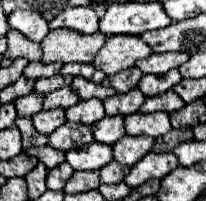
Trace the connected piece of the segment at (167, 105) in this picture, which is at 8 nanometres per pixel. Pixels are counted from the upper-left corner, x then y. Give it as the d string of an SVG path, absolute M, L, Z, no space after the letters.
M168 90L164 94L158 94L158 96L152 96L152 98L146 98L146 102L140 106L140 112L156 112L156 110L164 110L164 112L176 112L184 106L184 100L174 92L174 90Z

